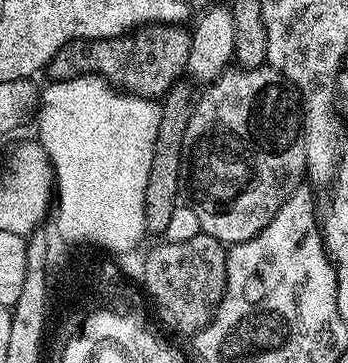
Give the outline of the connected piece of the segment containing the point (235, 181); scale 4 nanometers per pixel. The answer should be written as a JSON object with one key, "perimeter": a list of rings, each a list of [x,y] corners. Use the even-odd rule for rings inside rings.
{"perimeter":[[[269,64],[259,69],[231,68],[203,89],[206,90],[200,93],[188,119],[188,131],[184,131],[184,201],[196,211],[202,232],[229,247],[264,231],[282,204],[303,184],[306,152],[302,138],[302,103],[298,90]]]}

